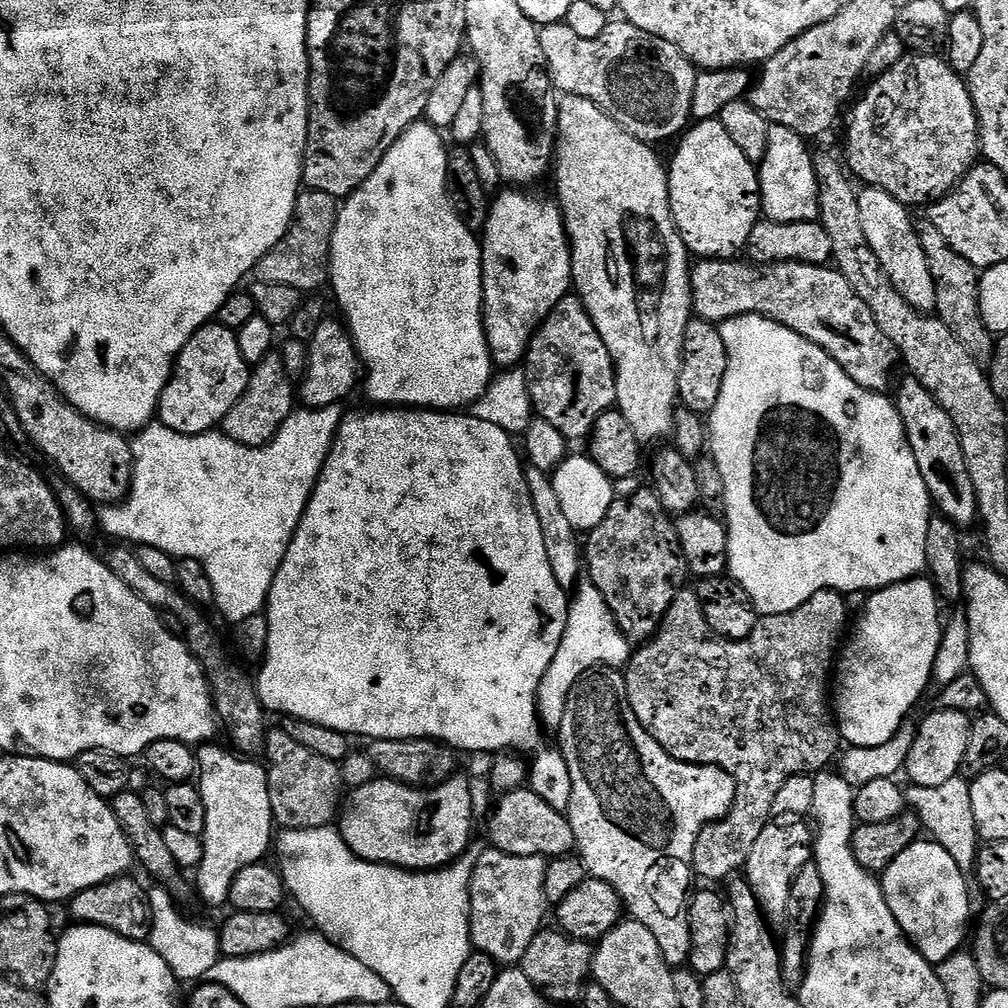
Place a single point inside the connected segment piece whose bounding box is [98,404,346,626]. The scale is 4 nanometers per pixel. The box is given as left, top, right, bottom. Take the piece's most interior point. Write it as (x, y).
(235, 509)

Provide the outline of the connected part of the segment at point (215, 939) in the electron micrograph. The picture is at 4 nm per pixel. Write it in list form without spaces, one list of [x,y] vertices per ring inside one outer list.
[[[156,886],[150,892],[152,902],[152,935],[150,943],[152,949],[158,954],[162,954],[162,959],[166,962],[166,966],[170,966],[170,970],[176,975],[177,981],[196,980],[192,982],[200,982],[205,979],[217,962],[222,958],[220,955],[220,938],[215,927],[207,928],[204,924],[195,924],[192,920],[187,920],[182,913],[176,909],[176,904],[172,901],[172,896],[167,887]]]

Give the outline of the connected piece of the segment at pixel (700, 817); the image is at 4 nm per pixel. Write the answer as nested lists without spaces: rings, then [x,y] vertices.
[[[593,668],[570,690],[568,701],[566,702],[566,710],[562,714],[562,726],[558,730],[558,736],[560,736],[558,747],[560,753],[566,758],[566,766],[570,770],[570,782],[572,783],[572,793],[570,794],[566,815],[570,826],[574,830],[574,838],[576,839],[575,851],[580,859],[583,860],[587,875],[593,880],[606,882],[610,886],[614,886],[614,890],[618,890],[620,901],[623,902],[627,915],[631,919],[637,920],[642,926],[646,926],[646,930],[650,930],[650,934],[654,934],[654,938],[658,942],[658,950],[662,950],[662,958],[668,963],[669,968],[675,970],[687,965],[692,953],[688,905],[690,903],[690,893],[693,891],[692,855],[694,854],[694,846],[698,842],[698,834],[703,828],[723,820],[730,809],[732,809],[732,803],[736,797],[734,778],[730,778],[730,774],[726,774],[726,770],[715,768],[712,764],[687,764],[681,760],[675,760],[647,732],[642,726],[642,722],[638,722],[638,718],[628,701],[624,673],[615,668]]]

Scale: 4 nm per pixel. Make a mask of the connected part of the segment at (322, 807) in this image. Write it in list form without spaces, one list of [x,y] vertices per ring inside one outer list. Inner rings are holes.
[[[283,730],[269,731],[266,736],[266,769],[273,818],[281,829],[310,830],[329,827],[342,808],[346,789],[337,761],[321,758],[304,749]],[[340,795],[341,800],[340,800]]]

